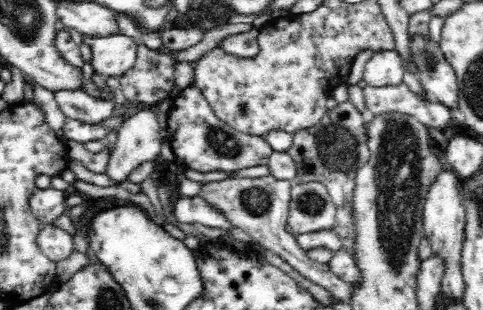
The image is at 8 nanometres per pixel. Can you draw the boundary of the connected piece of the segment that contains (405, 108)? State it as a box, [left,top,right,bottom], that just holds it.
[363,82,452,130]

